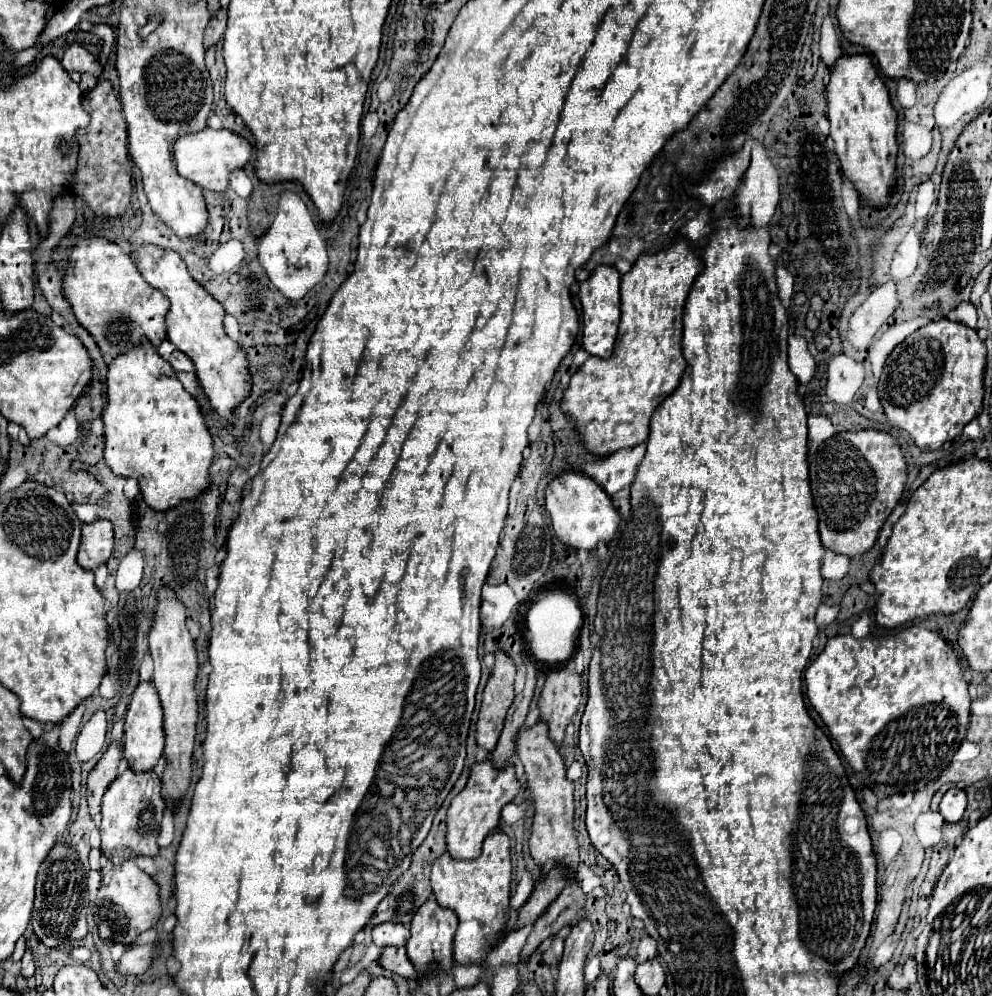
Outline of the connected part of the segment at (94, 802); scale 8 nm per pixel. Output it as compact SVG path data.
M113 741L107 747L107 751L103 753L103 757L97 761L93 771L89 773L89 777L87 777L87 803L89 803L91 815L95 815L99 811L99 805L101 805L101 799L103 799L107 785L117 777L121 755L123 755L123 747Z

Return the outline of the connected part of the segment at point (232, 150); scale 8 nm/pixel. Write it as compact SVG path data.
M205 127L199 133L191 133L181 137L175 143L175 163L177 163L177 171L181 177L199 183L203 189L211 189L211 191L225 191L229 185L229 177L233 171L245 167L251 159L251 143L237 135L231 133L229 129L209 129Z

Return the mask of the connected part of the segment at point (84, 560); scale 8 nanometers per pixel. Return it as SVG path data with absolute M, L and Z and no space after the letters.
M105 519L83 525L77 563L83 569L97 569L113 553L113 525Z

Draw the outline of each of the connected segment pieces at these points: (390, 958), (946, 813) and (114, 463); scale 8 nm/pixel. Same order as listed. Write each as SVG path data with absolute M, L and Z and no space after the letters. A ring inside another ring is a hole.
M387 947L387 949L383 949L383 955L381 955L379 963L387 971L393 971L393 973L405 977L405 979L417 979L419 977L419 971L415 969L411 959L407 957L405 947Z
M951 787L943 795L943 799L941 799L939 813L945 817L945 821L957 823L957 821L961 821L965 807L967 807L967 795L965 795L965 791L959 789L959 787Z
M143 339L139 347L131 347L107 365L107 405L101 419L105 425L105 463L113 473L137 479L151 509L167 511L209 487L211 433L197 401L185 391L169 361L151 347L151 341Z

